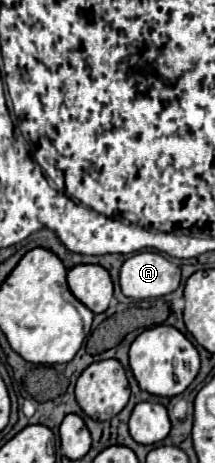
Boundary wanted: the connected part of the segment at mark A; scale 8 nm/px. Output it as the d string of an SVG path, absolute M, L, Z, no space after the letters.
M142 251L124 261L120 271L122 293L130 299L164 297L178 289L182 271L154 251Z

